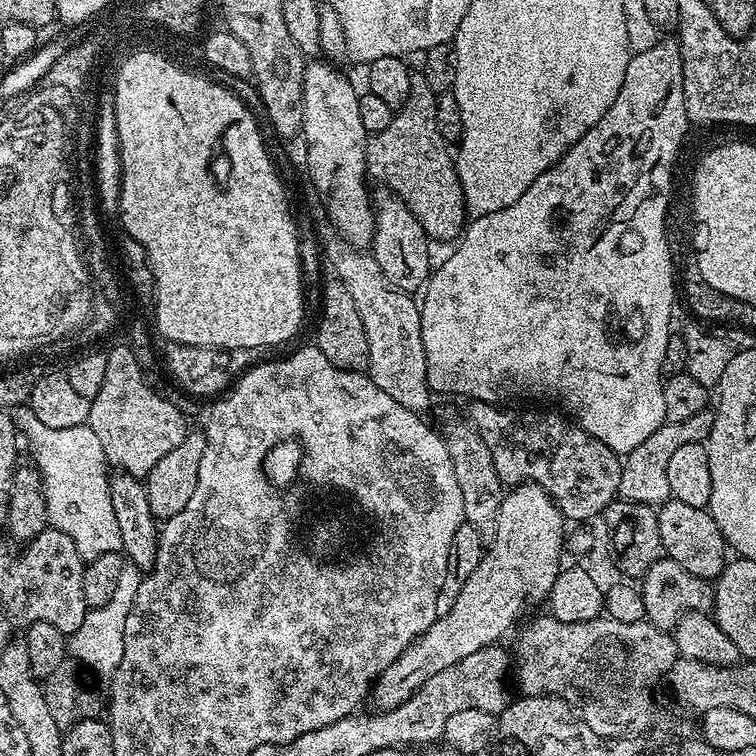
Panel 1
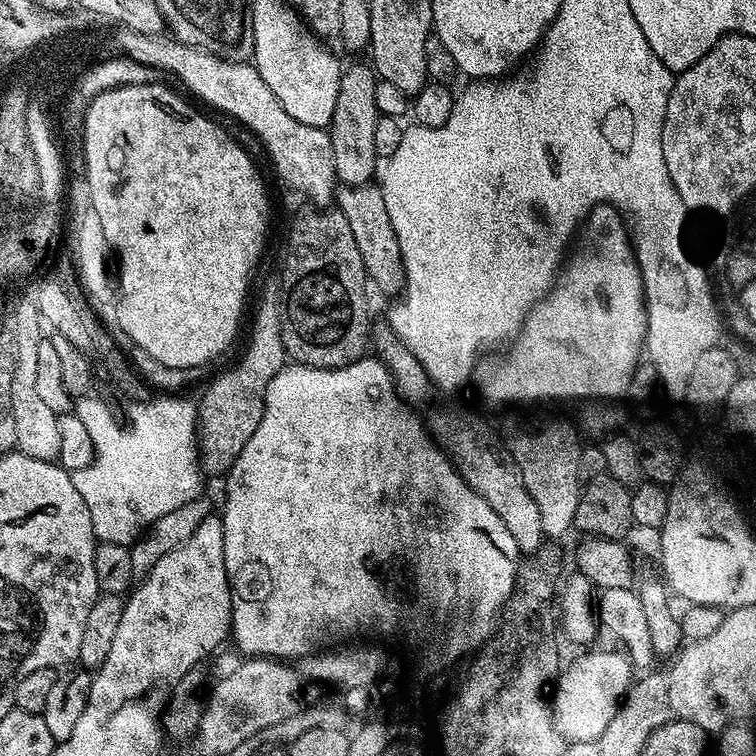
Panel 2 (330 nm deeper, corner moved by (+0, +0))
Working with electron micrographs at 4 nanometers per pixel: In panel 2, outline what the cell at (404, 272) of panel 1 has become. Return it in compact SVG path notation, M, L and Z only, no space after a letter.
M367 63L364 64L352 64L349 68L347 65L338 82L338 103L334 106L330 135L334 146L334 170L341 185L369 183L378 172L374 150L374 126L381 115L378 106L374 106L374 86L378 77Z

